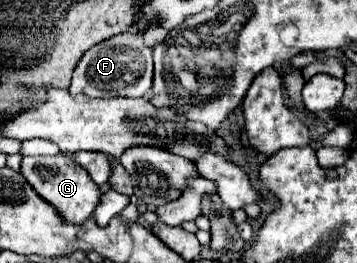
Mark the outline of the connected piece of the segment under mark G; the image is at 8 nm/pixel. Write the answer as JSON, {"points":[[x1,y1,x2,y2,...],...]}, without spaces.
{"points":[[68,154,24,156,20,174,40,194,42,200,54,206,54,210,68,224,82,224,88,220,100,202,100,188,90,180,90,176,86,176,86,172,82,172,82,168,78,168,78,164,74,164,74,160,70,160]]}

